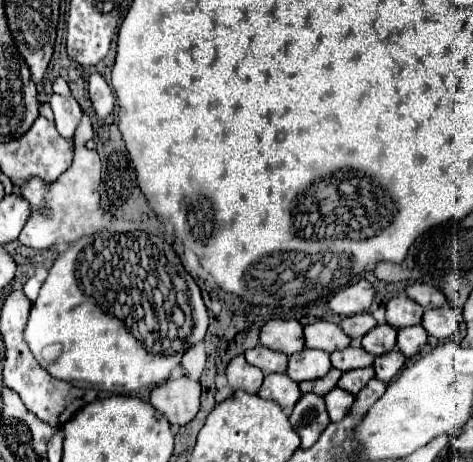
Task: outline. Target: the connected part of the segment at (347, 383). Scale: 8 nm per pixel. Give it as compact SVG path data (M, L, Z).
M359 368L359 370L349 370L349 372L343 372L343 376L339 378L339 386L351 394L357 394L371 378L375 376L373 368Z

